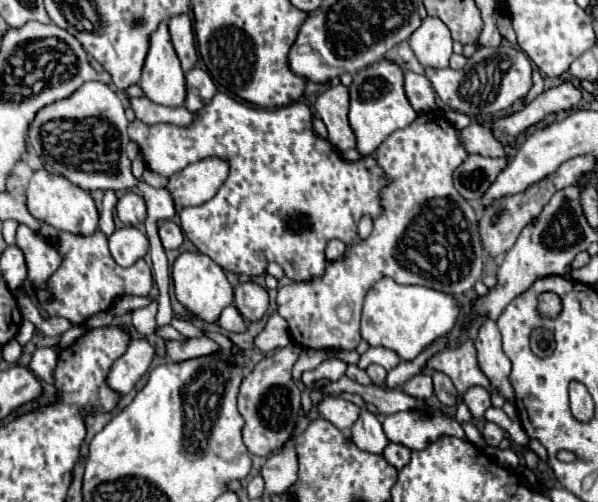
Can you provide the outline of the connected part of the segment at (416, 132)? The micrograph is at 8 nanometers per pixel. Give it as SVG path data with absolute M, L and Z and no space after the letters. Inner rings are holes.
M432 111L432 113L420 113L406 129L398 129L394 131L376 151L378 155L378 165L386 171L386 175L390 175L390 185L382 191L382 205L384 205L384 213L374 221L374 229L372 229L372 235L366 239L366 241L360 241L356 245L352 245L352 249L344 255L342 259L342 265L336 265L336 261L332 261L324 273L324 277L320 279L314 279L314 281L308 281L308 283L290 283L286 287L280 287L278 289L278 313L288 321L288 333L290 333L290 339L294 343L298 343L300 347L306 347L306 349L316 349L316 351L326 351L326 349L344 349L344 351L354 351L358 347L358 343L362 341L360 337L360 313L362 313L362 303L364 303L364 295L366 291L376 283L380 281L382 277L390 277L394 279L396 283L400 285L424 285L424 287L430 287L430 289L436 289L436 291L442 291L442 293L448 293L448 295L458 295L458 293L464 293L468 289L474 287L474 283L480 279L482 275L482 241L480 241L480 233L478 233L478 219L476 219L476 213L472 209L472 205L462 199L462 195L458 195L458 191L454 189L454 183L452 183L452 173L454 169L468 157L468 153L464 151L464 147L458 143L458 131L444 121L446 117L438 111ZM342 305L348 305L350 307L350 321L342 321L338 319L338 309Z

